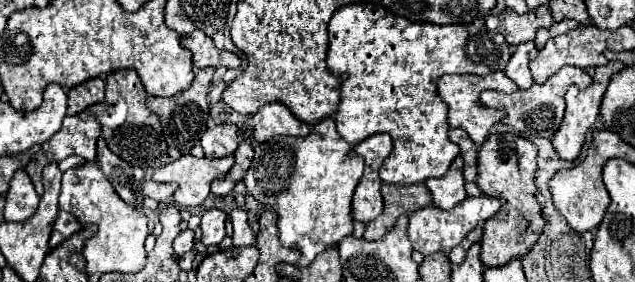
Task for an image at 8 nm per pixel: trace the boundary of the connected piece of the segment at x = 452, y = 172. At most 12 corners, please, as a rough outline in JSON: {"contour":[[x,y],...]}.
{"contour":[[463,158],[441,178],[429,178],[433,204],[453,210],[463,198]]}

